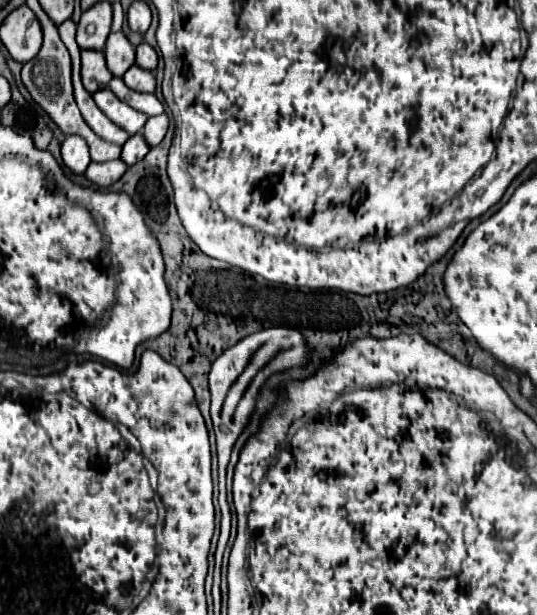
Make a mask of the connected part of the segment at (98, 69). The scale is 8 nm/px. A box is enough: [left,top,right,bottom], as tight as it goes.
[81,51,111,93]

